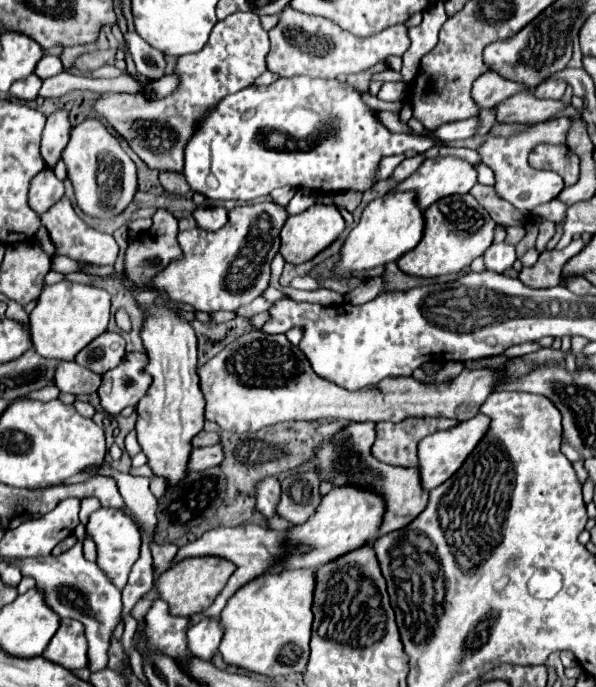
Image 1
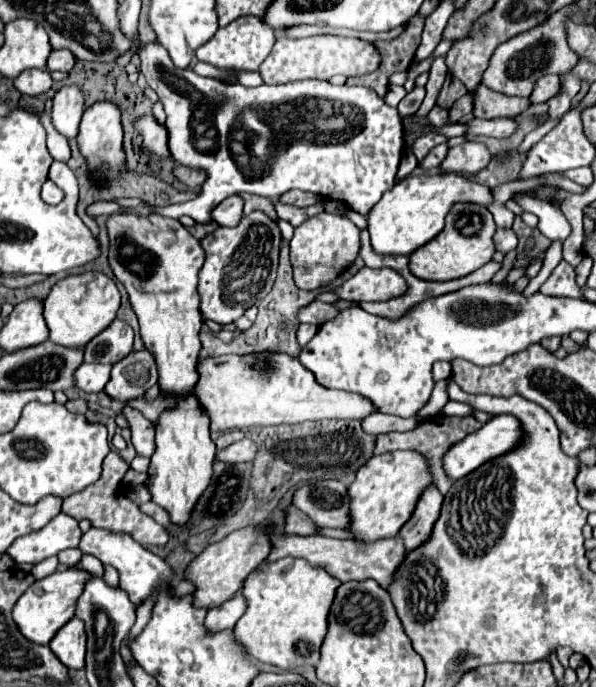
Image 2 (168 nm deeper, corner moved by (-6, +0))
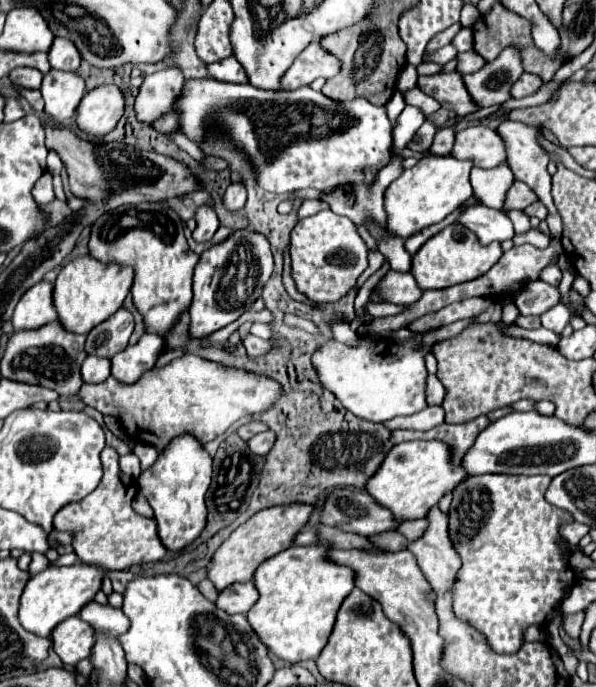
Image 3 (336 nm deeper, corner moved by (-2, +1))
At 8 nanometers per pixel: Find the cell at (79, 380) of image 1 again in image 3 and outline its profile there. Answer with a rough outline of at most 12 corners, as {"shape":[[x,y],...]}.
{"shape":[[86,357],[84,383],[102,383],[110,377],[110,359]]}

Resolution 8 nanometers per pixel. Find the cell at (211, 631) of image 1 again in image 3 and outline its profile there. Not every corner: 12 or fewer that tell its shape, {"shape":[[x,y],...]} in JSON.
{"shape":[[248,581],[224,589],[216,607],[226,613],[246,613],[258,591]]}

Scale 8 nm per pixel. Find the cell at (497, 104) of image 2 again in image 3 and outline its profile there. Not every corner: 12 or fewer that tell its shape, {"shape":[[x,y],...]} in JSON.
{"shape":[[462,75],[418,77],[418,87],[444,109],[468,117],[480,107]]}

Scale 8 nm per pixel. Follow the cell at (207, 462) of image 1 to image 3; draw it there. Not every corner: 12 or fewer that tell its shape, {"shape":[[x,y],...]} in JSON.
{"shape":[[272,431],[254,435],[248,441],[254,455],[266,455],[274,443]]}

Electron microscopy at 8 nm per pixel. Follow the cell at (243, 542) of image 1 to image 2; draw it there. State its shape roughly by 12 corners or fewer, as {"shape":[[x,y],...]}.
{"shape":[[326,536],[272,540],[266,562],[304,558],[342,582],[394,580],[400,536],[376,542]]}

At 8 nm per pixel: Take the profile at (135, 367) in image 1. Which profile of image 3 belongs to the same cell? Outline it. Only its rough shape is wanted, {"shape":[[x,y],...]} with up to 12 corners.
{"shape":[[158,335],[112,357],[112,377],[136,383],[164,351]]}

